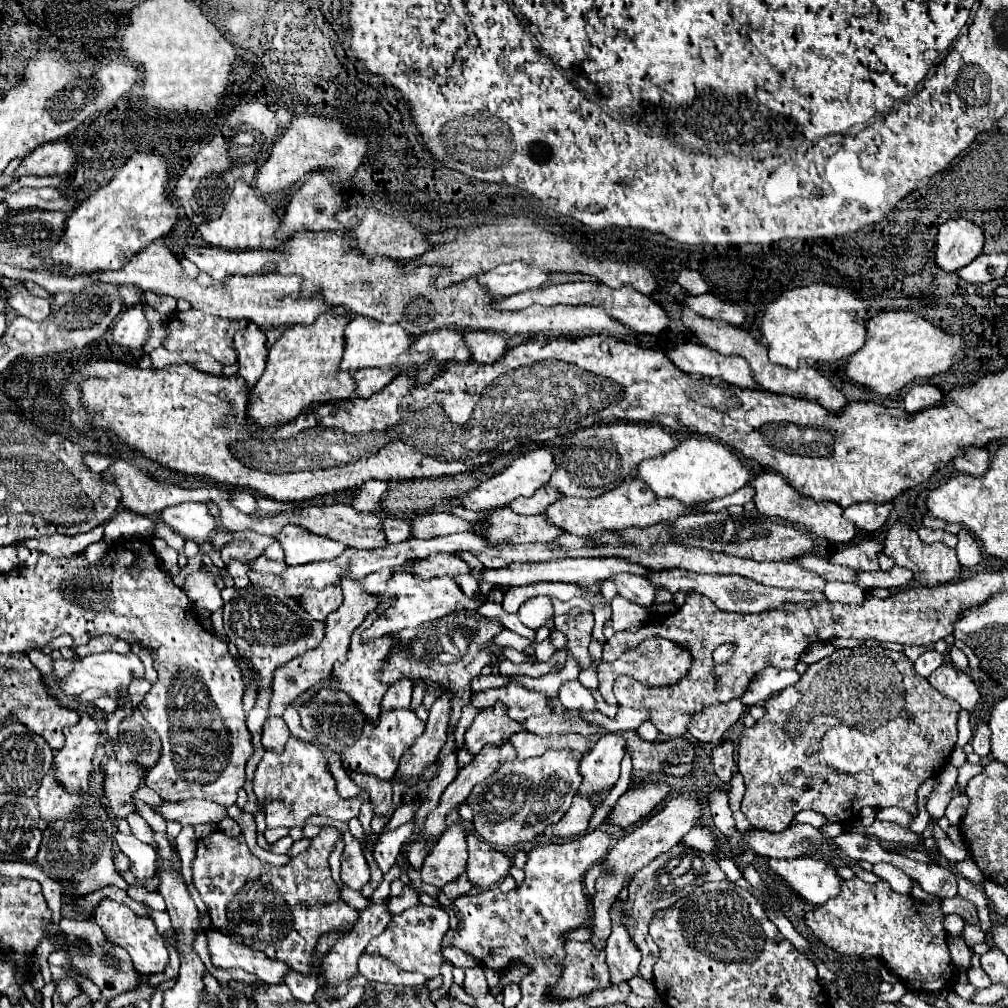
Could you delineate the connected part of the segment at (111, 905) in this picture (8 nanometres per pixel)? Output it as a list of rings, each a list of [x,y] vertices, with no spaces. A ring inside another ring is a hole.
[[[106,897],[97,906],[95,920],[105,930],[105,934],[109,934],[109,938],[113,938],[113,942],[123,946],[131,954],[133,964],[135,964],[135,968],[139,968],[141,974],[151,976],[151,974],[159,974],[159,972],[165,970],[165,966],[169,962],[169,952],[165,948],[163,936],[157,932],[157,928],[155,928],[151,918],[139,917],[126,905],[119,904]]]

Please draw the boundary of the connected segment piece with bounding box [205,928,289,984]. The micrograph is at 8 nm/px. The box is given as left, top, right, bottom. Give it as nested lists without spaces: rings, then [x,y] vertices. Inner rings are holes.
[[[207,928],[207,948],[211,954],[211,962],[215,968],[231,970],[231,968],[241,968],[249,974],[255,974],[263,982],[271,984],[281,984],[283,974],[289,970],[283,962],[269,960],[263,952],[251,950],[245,944],[239,944],[231,940],[229,936],[221,934],[217,928]]]

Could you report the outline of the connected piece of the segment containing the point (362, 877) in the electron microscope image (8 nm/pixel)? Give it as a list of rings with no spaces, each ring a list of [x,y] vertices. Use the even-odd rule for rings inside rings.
[[[343,834],[345,850],[341,854],[341,880],[353,888],[359,890],[365,882],[369,882],[369,864],[365,862],[361,844],[349,834]]]

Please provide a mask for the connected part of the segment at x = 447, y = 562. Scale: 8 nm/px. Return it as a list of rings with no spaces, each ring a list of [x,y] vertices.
[[[433,554],[425,560],[419,560],[419,562],[411,562],[407,566],[403,566],[405,572],[411,572],[415,576],[421,576],[421,578],[433,578],[433,576],[451,576],[451,578],[457,578],[457,576],[463,576],[463,574],[473,574],[471,568],[457,556],[453,554]]]

